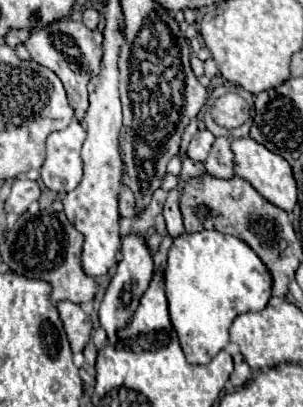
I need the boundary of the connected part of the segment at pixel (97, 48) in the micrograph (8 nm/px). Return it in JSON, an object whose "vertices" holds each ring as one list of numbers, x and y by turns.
{"vertices":[[60,19,44,29,32,31,30,39,24,43,32,61,38,65,48,67,58,75,62,81,70,107,74,109,74,117,78,121,84,121,86,109,88,109,88,83,90,77,96,77,102,69,102,49,104,49,104,35,100,31,90,31,84,23,72,21,72,19]]}

